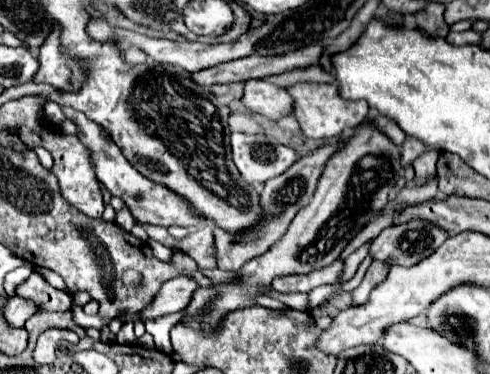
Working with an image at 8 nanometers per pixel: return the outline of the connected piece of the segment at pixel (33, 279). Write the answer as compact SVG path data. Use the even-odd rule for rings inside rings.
M37 270L21 286L17 286L17 296L33 300L41 312L65 312L73 304L73 298L67 292L53 288Z

